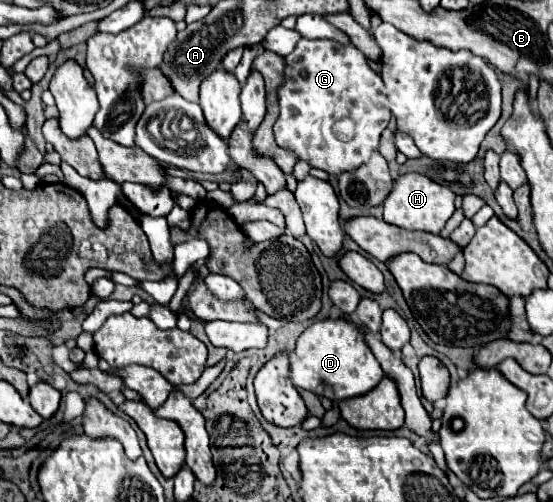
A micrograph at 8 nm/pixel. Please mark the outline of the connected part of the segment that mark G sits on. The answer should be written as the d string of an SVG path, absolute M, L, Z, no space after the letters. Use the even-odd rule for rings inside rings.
M299 40L295 50L285 56L287 58L287 70L285 70L285 84L279 88L279 118L275 122L275 140L279 146L297 152L299 160L307 160L311 166L327 170L329 174L341 174L347 170L359 168L373 150L377 150L379 136L387 128L387 122L391 118L391 112L385 104L385 84L381 76L371 70L361 50L355 46L343 46L335 40ZM349 118L355 122L355 136L351 140L339 140L333 132L333 126Z

